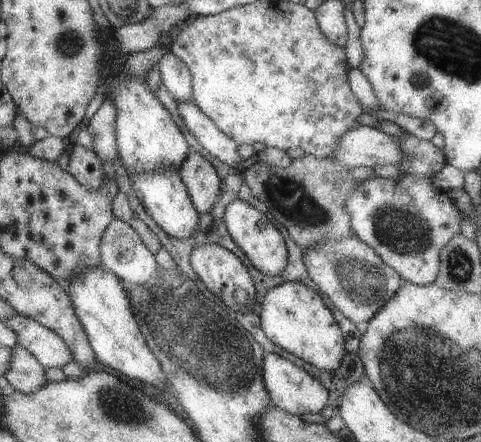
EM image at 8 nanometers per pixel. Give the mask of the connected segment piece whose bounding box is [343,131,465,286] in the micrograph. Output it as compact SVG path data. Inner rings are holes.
M404 131L402 137L393 136L393 140L403 154L396 167L401 173L401 178L395 181L374 177L359 181L359 186L345 198L343 206L349 214L353 234L367 244L383 264L397 272L403 281L419 286L431 285L439 270L439 252L449 242L449 238L460 234L459 226L465 216L459 214L459 209L449 200L446 191L433 186L429 179L434 170L446 164L442 150L435 147L431 141L415 138L413 134Z

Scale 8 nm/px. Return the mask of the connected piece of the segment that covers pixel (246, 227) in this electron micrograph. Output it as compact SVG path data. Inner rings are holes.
M233 200L227 204L225 212L223 212L223 220L226 231L237 244L239 250L247 257L249 264L255 270L259 270L265 276L281 276L287 266L287 251L285 250L285 242L281 234L275 226L270 222L270 217L264 215L259 210L249 206L247 202L241 200Z

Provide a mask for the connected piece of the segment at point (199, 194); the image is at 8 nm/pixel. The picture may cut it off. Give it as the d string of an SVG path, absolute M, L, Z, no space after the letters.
M191 150L187 158L183 160L178 173L193 208L198 214L209 212L219 200L221 180L219 180L217 170L205 158Z

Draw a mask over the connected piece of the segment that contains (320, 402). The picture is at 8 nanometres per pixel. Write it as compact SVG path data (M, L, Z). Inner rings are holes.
M262 354L261 378L263 378L263 388L269 394L270 405L283 410L283 412L298 417L301 414L307 414L307 412L320 413L330 403L327 390L323 388L317 378L309 376L301 367L277 356L277 354Z

